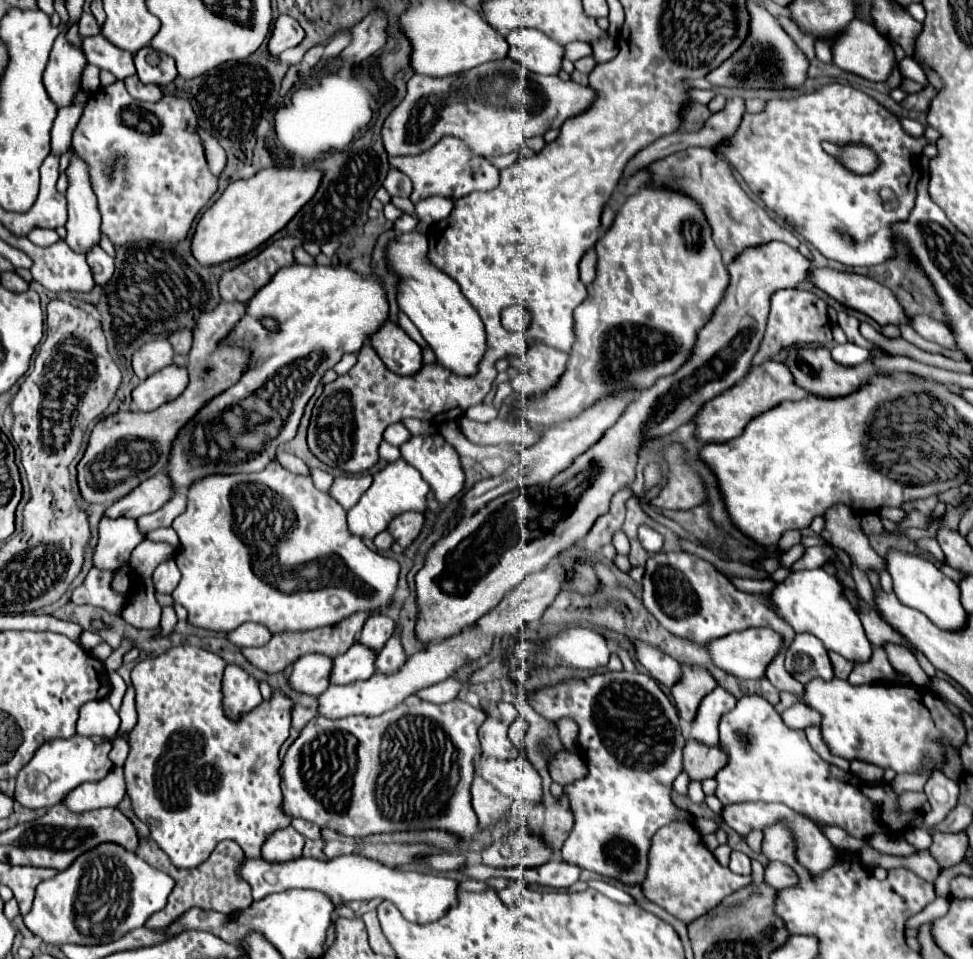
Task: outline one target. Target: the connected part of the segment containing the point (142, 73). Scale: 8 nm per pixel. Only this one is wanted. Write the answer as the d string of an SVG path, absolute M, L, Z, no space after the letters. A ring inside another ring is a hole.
M143 48L135 54L135 68L137 68L137 76L141 82L145 84L159 84L159 86L167 86L171 84L175 78L177 78L177 68L175 68L175 62L171 56L165 56L165 54L159 54L159 64L149 64L147 62L147 56L155 52L153 48Z

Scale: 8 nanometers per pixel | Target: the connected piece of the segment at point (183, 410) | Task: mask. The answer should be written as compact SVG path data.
M221 302L213 314L203 314L193 330L193 346L189 352L189 386L185 392L153 412L117 412L99 420L91 432L89 446L83 460L77 466L79 472L79 490L87 502L95 504L113 504L141 482L153 478L155 474L167 470L169 452L181 430L195 414L215 398L219 392L225 392L233 386L245 370L249 370L249 350L237 346L223 346L223 340L231 334L237 322L245 316L243 302Z

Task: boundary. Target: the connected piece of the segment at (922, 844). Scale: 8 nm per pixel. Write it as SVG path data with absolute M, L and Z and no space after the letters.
M909 826L909 830L905 830L905 840L911 846L915 846L917 850L921 850L921 848L925 850L931 846L931 834L925 828L911 828Z

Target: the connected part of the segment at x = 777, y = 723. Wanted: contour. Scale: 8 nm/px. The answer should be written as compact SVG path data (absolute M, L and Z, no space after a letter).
M755 694L739 698L737 706L721 716L721 720L719 720L719 740L721 740L721 746L725 746L727 756L729 756L727 766L723 770L719 770L717 776L715 776L715 780L717 780L715 796L721 800L721 804L737 804L737 802L751 802L751 800L781 802L781 804L789 806L791 810L807 814L809 818L813 818L821 826L823 824L839 826L849 836L859 838L859 840L863 840L863 838L867 838L875 832L901 832L903 826L909 826L911 818L917 812L899 814L897 812L897 798L899 798L901 792L921 792L925 782L933 774L933 770L929 770L929 766L933 766L933 762L925 762L925 772L921 772L921 774L897 774L895 780L885 788L861 784L853 774L843 772L837 766L831 766L829 762L825 762L809 746L809 740L807 740L803 730L787 728L781 720L779 712L775 712L775 708L765 698L755 696Z

